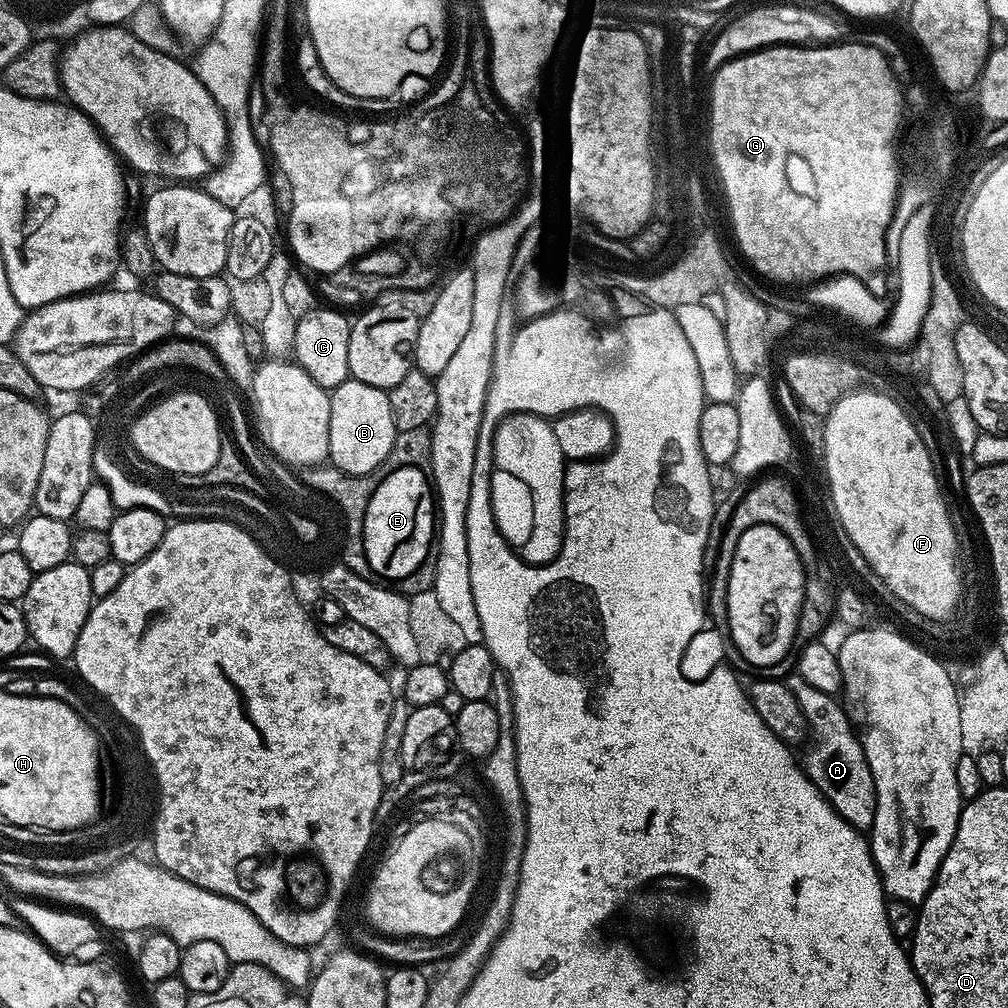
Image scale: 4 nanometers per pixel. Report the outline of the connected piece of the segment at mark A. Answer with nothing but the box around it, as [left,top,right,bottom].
[786,674,876,830]

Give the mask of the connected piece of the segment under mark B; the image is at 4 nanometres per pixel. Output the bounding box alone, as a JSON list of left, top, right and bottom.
[328,379,396,474]

